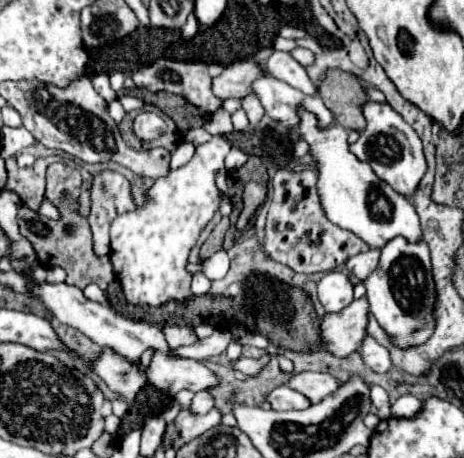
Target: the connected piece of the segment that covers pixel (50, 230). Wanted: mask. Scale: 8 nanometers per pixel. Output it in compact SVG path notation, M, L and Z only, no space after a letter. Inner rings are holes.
M21 206L19 208L19 232L21 232L21 236L31 240L31 244L37 252L39 264L43 268L61 266L67 272L67 284L71 284L71 286L77 286L83 290L87 284L97 284L101 290L107 290L107 286L115 278L109 256L103 256L103 258L95 256L91 228L89 228L87 218L81 214L73 214L73 218L61 216L59 220L49 220L49 218L41 218L27 206ZM67 224L75 224L75 232L71 232L71 236L63 236L63 228L67 228Z

